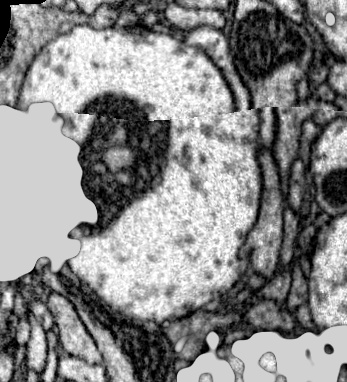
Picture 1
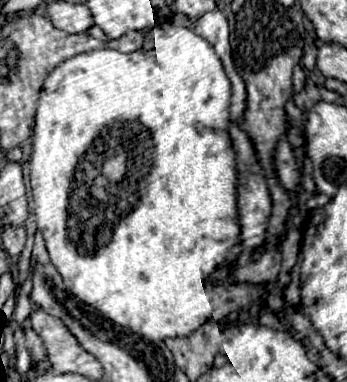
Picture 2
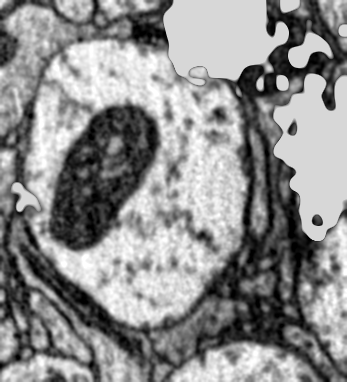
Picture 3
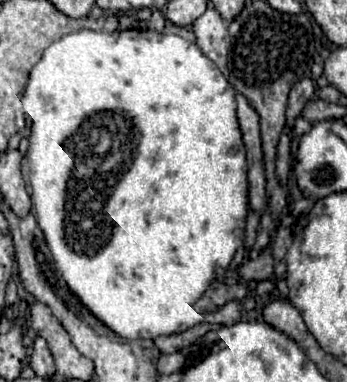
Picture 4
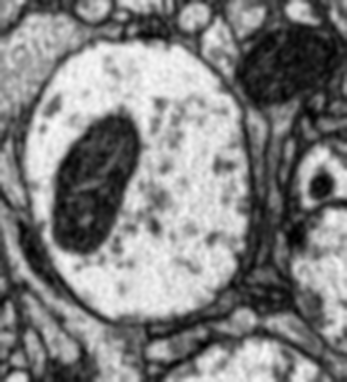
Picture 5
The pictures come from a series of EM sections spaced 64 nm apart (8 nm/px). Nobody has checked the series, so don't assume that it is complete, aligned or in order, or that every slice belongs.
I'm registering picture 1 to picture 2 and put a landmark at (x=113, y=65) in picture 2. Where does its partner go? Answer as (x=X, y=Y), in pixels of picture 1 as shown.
(x=90, y=43)

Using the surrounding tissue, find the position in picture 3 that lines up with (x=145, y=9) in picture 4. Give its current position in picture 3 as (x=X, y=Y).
(x=154, y=17)

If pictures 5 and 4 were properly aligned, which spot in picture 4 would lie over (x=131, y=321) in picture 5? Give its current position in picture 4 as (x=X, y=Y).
(x=137, y=337)

